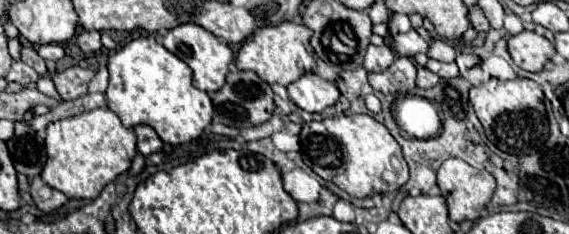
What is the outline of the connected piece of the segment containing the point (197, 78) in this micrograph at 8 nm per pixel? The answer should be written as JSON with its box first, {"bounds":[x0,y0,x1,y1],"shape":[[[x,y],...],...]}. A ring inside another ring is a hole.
{"bounds":[162,23,234,93],"shape":[[[184,23],[184,25],[178,25],[178,27],[170,29],[162,37],[162,45],[170,53],[174,53],[176,57],[180,57],[184,63],[190,65],[190,69],[194,71],[194,87],[196,89],[206,91],[206,93],[214,93],[224,85],[228,69],[230,69],[230,63],[234,61],[234,51],[228,47],[226,41],[214,37],[210,31],[202,29],[200,25]]]}

